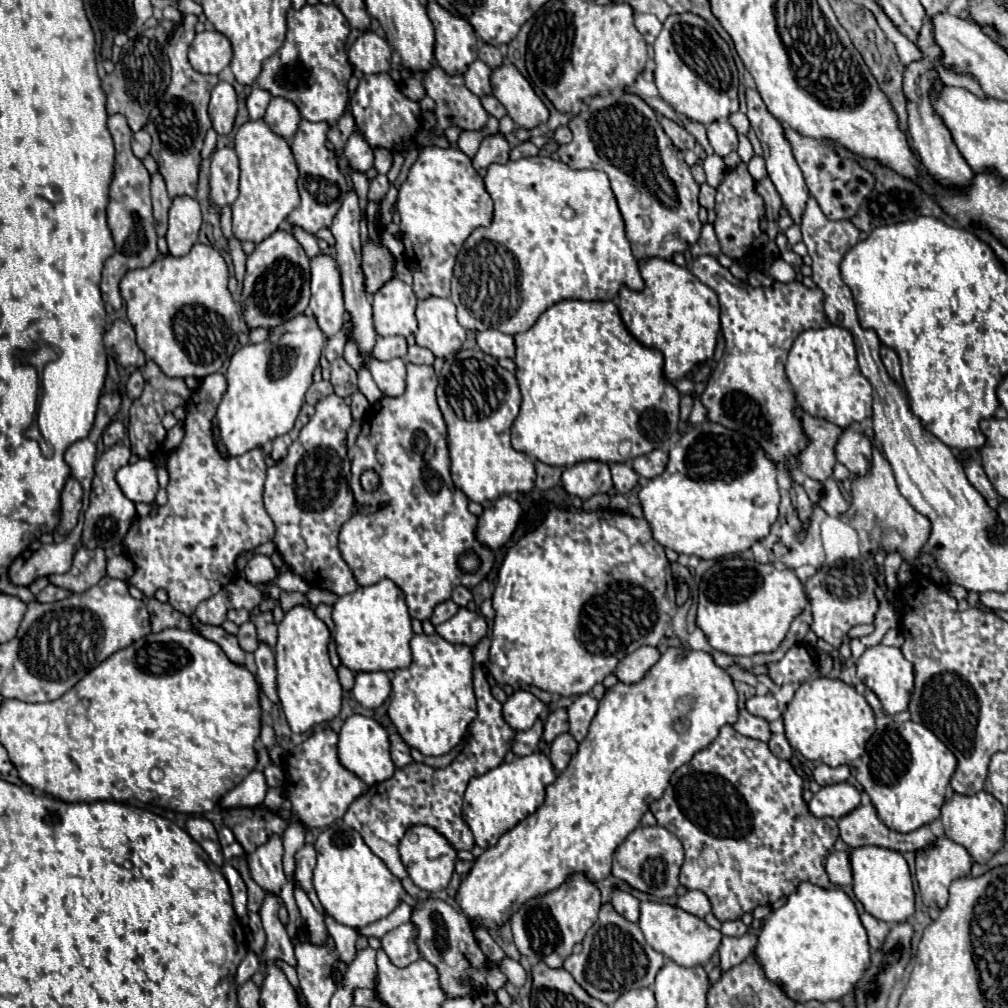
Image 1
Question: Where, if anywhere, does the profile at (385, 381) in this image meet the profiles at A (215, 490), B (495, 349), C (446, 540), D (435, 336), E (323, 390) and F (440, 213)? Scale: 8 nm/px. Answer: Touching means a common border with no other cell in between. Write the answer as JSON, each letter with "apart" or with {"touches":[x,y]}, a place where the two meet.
{"A":"apart","B":"apart","C":{"touches":[405,384]},"D":"apart","E":"apart","F":"apart"}

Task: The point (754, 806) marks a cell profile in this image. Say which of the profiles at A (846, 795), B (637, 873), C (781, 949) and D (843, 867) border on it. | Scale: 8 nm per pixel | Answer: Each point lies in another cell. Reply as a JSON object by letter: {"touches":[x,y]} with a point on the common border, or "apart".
{"A":{"touches":[818,817]},"B":{"touches":[681,845]},"C":{"touches":[811,883]},"D":{"touches":[825,869]}}

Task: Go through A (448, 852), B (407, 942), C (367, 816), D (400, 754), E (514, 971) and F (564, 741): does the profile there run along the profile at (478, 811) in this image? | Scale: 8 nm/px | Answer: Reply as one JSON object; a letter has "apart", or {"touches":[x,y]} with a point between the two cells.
{"A":"apart","B":"apart","C":{"touches":[463,802]},"D":"apart","E":"apart","F":{"touches":[551,762]}}

